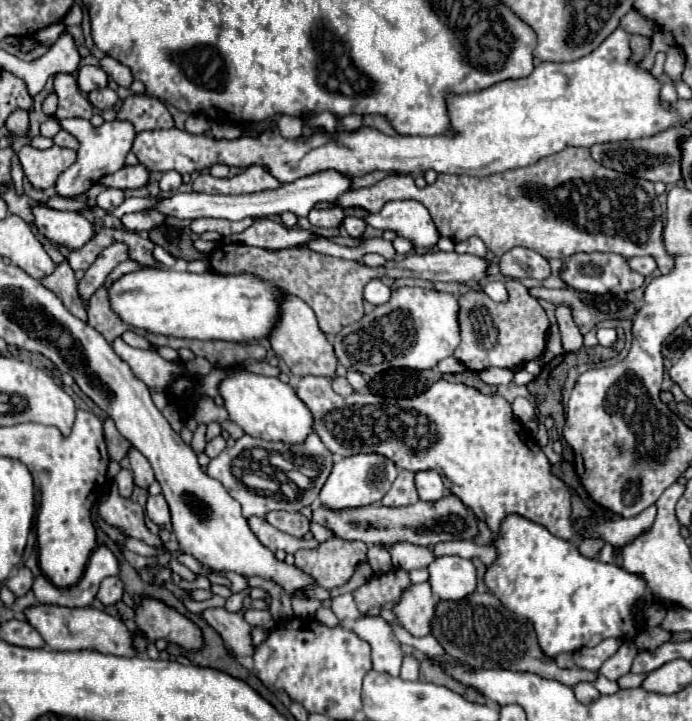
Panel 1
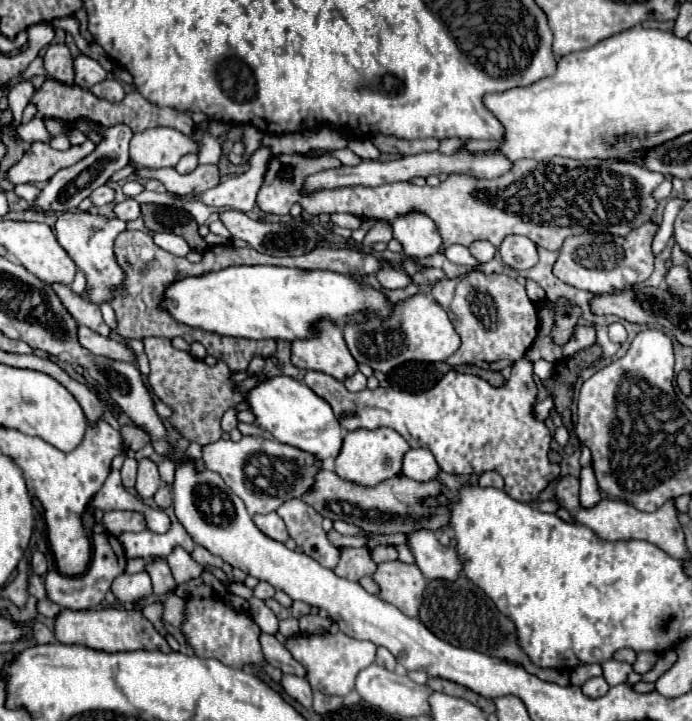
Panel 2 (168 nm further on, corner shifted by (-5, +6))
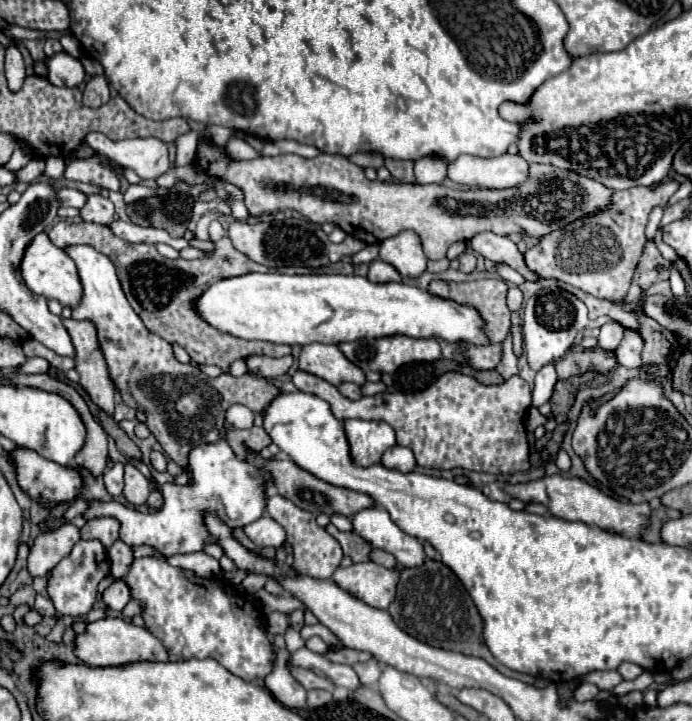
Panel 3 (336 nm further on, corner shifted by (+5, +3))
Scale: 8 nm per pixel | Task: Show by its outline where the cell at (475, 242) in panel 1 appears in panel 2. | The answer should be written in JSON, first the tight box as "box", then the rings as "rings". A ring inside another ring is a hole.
{"box":[469,241,497,263],"rings":[[[475,241],[475,243],[469,245],[469,251],[471,251],[471,255],[473,255],[477,261],[487,263],[487,261],[491,261],[491,259],[495,257],[495,251],[497,251],[497,249],[495,249],[489,241]]]}

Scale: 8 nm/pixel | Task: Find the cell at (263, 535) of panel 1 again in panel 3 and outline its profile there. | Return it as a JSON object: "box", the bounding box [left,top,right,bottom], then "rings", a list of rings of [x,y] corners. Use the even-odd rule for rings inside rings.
{"box":[243,514,285,548],"rings":[[[267,514],[243,528],[245,536],[261,548],[277,548],[285,542],[285,530]]]}

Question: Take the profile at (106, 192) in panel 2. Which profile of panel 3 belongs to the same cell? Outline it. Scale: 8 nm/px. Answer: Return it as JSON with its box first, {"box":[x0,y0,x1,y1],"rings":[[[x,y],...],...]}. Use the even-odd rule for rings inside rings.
{"box":[57,188,87,208],"rings":[[[59,188],[57,198],[59,198],[61,206],[73,206],[73,208],[83,208],[87,202],[87,194],[83,194],[81,190],[75,190],[75,188]]]}

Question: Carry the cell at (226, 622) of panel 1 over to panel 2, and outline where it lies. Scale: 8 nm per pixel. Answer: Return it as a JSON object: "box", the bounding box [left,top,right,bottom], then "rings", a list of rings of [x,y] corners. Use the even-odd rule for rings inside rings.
{"box":[261,633,307,677],"rings":[[[263,633],[261,635],[261,647],[263,647],[263,653],[265,653],[269,665],[279,667],[283,673],[293,673],[297,677],[307,677],[307,669],[291,657],[287,647],[283,643],[279,643],[277,637]]]}

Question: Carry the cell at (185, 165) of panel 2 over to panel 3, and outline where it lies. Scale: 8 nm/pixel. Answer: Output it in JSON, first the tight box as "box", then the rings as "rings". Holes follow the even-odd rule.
{"box":[175,132,199,166],"rings":[[[187,132],[185,136],[179,136],[175,146],[177,146],[177,156],[175,156],[175,166],[181,166],[181,164],[189,164],[195,160],[195,154],[197,154],[197,144],[199,144],[199,138],[197,138],[197,132]]]}

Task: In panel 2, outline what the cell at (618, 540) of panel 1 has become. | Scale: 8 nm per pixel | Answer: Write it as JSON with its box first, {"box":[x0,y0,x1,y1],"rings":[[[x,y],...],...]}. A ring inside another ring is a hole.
{"box":[581,467,601,507],"rings":[[[585,467],[581,471],[581,479],[587,479],[587,485],[581,485],[581,503],[583,503],[583,507],[591,507],[591,505],[599,503],[601,495],[599,495],[599,487],[597,487],[593,469]]]}

